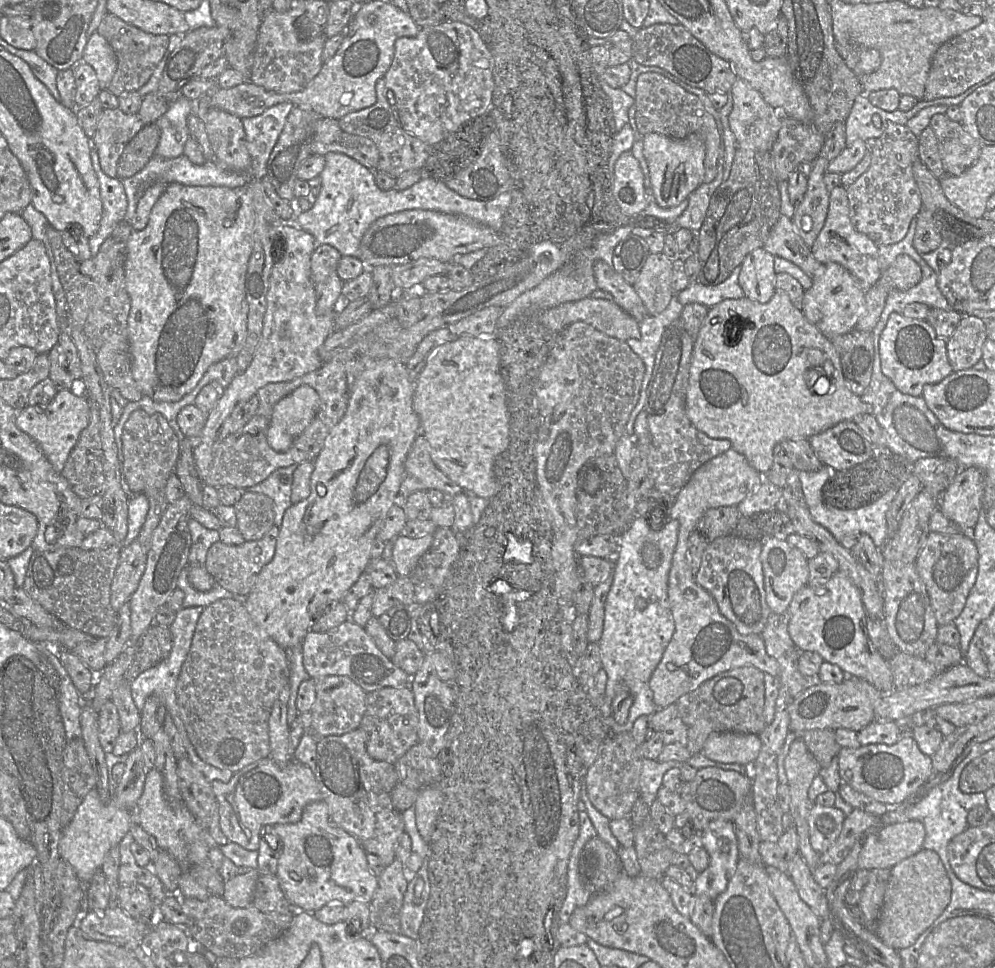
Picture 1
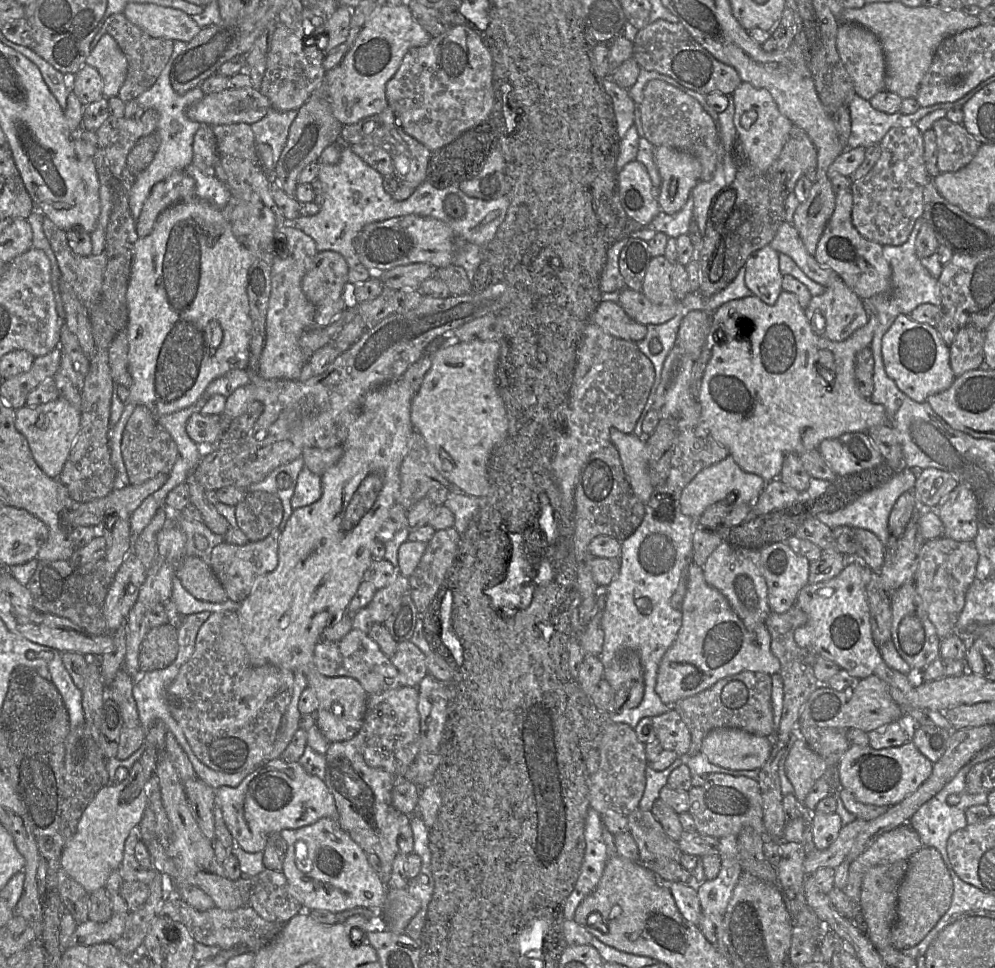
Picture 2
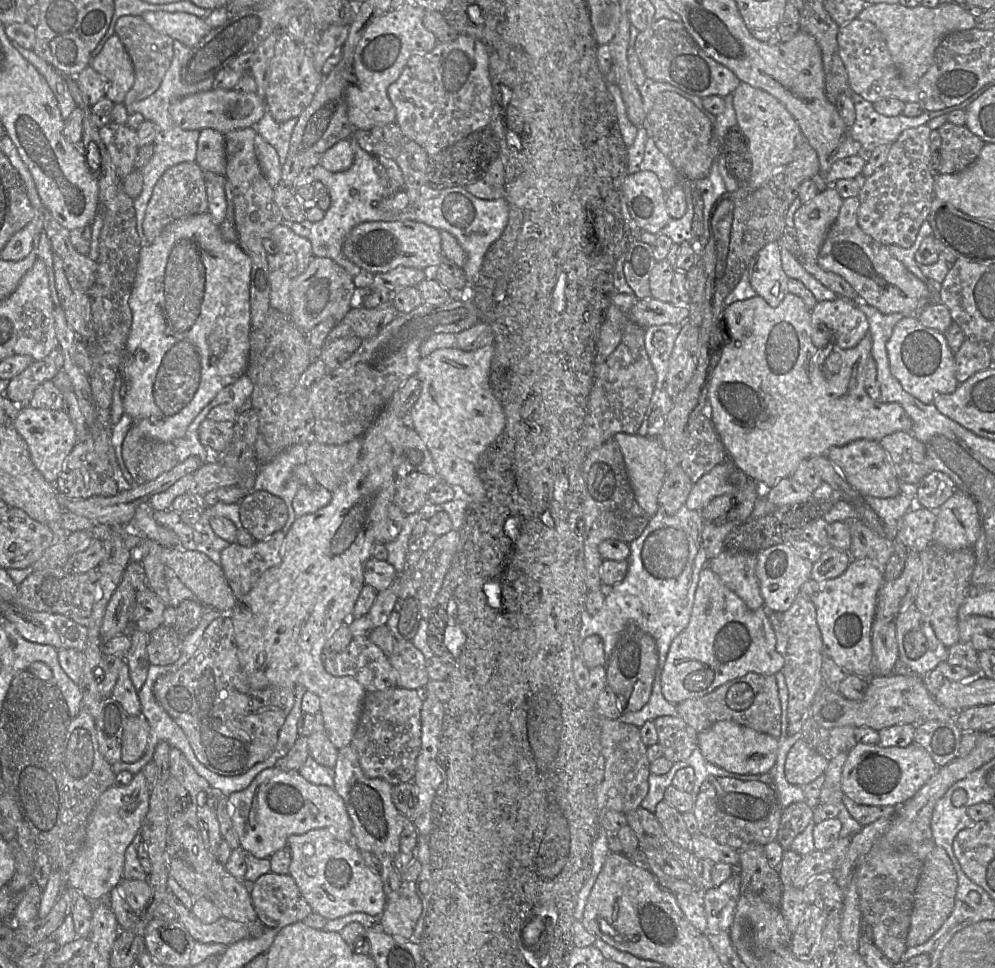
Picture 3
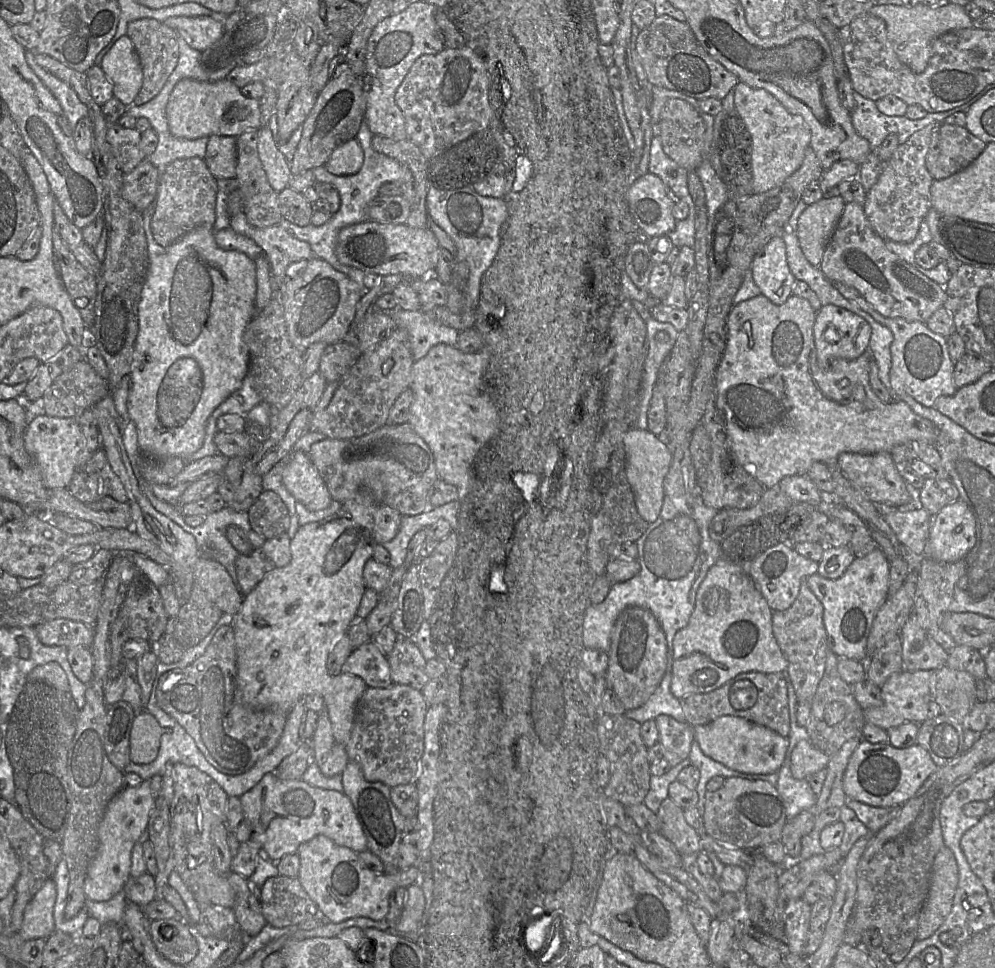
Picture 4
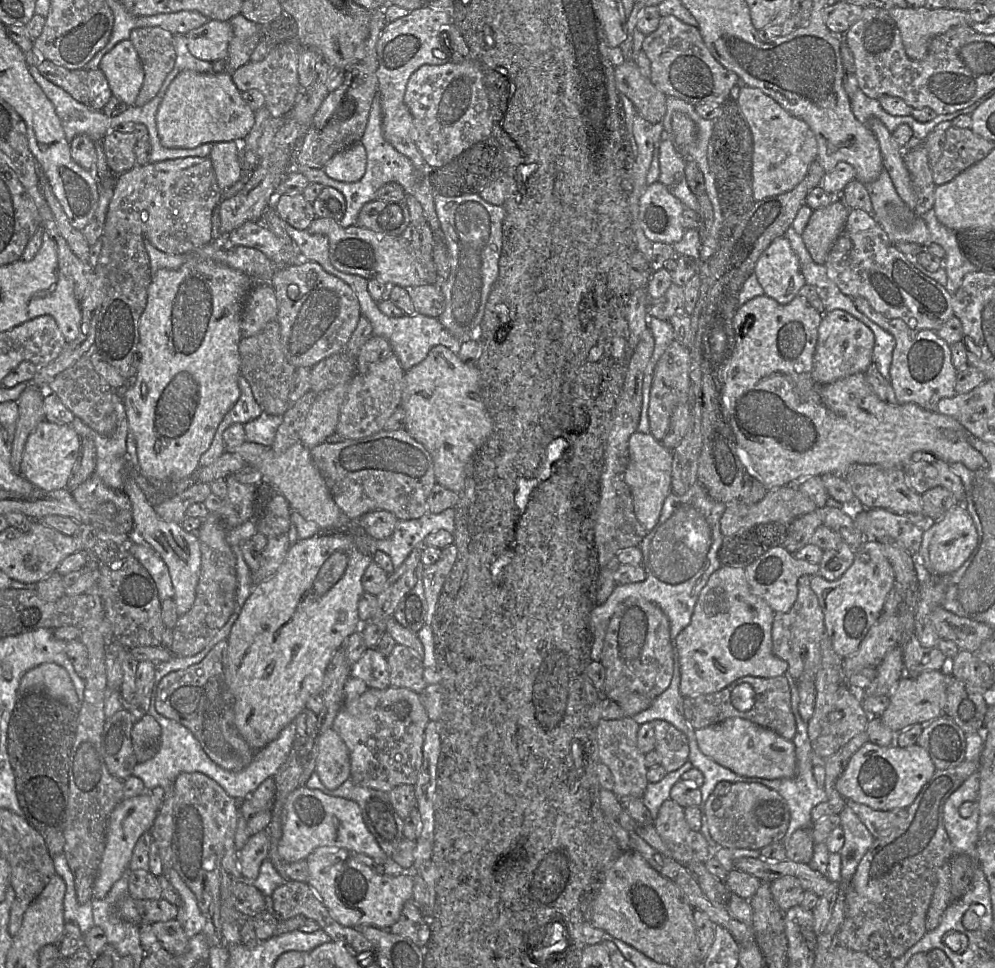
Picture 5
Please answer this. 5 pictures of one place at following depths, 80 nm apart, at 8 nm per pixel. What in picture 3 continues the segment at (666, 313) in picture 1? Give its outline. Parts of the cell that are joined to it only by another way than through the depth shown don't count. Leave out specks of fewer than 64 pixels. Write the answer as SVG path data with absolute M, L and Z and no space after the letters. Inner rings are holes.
M663 324L645 327L644 345L656 373L654 390L663 388L668 363L681 325Z

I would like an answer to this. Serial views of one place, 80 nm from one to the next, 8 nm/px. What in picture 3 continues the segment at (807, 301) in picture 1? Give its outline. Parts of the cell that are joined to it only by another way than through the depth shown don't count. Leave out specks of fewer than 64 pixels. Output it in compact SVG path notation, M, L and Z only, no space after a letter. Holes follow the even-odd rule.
M837 297L832 301L820 301L811 310L812 341L822 349L827 344L834 344L841 349L855 347L869 332L869 324L864 313L852 300Z

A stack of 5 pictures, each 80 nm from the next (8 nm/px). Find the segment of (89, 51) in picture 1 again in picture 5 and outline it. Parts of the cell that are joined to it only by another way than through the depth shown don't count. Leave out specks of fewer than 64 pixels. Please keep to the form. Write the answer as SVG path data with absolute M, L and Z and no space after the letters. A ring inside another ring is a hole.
M129 40L117 43L100 61L112 95L133 106L144 80L138 54Z

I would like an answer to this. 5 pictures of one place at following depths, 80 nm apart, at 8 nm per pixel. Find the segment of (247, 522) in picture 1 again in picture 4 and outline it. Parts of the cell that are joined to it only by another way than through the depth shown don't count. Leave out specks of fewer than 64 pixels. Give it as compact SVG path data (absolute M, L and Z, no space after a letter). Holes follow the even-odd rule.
M262 490L247 514L251 529L265 539L284 531L286 507L279 495L273 491Z

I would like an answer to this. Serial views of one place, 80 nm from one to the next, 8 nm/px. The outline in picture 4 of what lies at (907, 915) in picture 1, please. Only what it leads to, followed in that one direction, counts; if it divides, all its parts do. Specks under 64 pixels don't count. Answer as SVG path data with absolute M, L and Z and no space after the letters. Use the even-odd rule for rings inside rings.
M943 847L934 858L928 896L919 915L917 940L932 936L944 923L951 912L957 884L954 855Z

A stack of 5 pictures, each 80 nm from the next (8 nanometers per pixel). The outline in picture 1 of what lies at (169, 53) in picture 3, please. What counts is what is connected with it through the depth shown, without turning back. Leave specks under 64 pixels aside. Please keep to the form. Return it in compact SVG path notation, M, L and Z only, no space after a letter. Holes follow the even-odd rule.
M111 13L102 18L97 32L107 40L117 59L116 72L107 88L117 97L123 93L138 91L144 86L168 49L168 35L144 32Z

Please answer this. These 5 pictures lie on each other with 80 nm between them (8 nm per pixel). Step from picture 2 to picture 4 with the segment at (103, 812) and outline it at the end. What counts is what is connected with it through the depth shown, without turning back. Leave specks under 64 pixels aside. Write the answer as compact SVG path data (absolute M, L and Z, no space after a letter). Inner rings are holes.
M149 781L119 791L108 803L99 826L99 848L89 864L84 883L86 897L95 902L104 902L118 893L130 877L131 853L143 832L147 830L155 799L149 788Z

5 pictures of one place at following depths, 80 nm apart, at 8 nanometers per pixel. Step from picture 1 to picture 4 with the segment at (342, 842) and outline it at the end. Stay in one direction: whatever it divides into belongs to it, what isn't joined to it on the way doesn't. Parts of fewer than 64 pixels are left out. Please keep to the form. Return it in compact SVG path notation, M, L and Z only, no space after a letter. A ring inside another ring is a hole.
M323 835L303 843L297 855L300 860L298 880L327 920L333 923L354 917L384 921L390 910L393 892L421 880L421 870L415 866L388 874L374 873L362 862L358 853L335 844Z

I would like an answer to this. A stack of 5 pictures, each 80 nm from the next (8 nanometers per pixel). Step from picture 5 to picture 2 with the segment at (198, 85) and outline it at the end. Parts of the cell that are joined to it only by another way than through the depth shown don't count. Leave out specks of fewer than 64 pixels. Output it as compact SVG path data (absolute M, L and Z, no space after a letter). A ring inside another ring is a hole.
M251 86L226 88L205 94L201 100L190 105L185 114L201 125L251 125L262 119L270 108L269 99Z

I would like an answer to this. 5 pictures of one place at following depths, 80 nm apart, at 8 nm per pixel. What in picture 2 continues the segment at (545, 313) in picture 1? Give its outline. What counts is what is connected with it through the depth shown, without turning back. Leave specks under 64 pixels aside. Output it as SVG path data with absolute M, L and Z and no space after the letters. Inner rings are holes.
M602 301L591 315L590 322L601 327L605 333L633 342L643 339L647 332L646 325L634 321L626 314L619 303L612 301Z

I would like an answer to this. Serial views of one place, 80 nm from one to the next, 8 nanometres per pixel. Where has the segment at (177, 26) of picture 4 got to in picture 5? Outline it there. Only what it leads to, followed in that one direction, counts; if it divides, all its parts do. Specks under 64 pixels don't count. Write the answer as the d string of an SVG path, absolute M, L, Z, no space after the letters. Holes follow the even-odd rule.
M208 20L185 35L191 54L204 61L225 61L233 37L229 21Z

